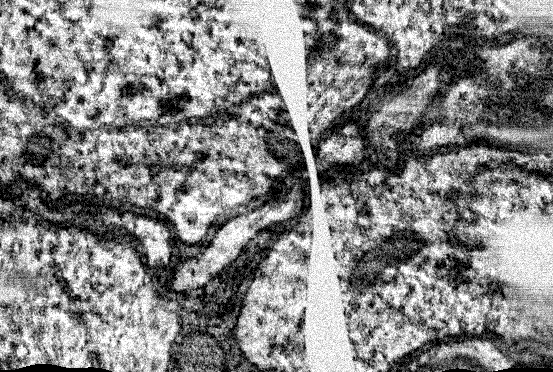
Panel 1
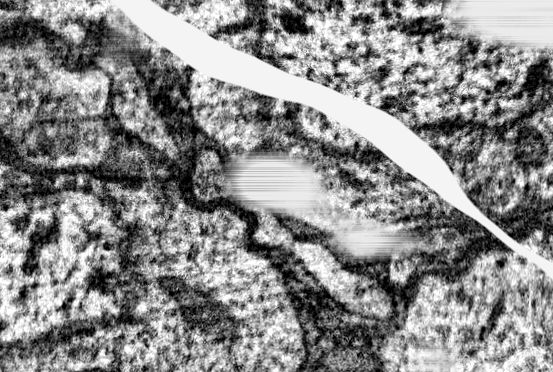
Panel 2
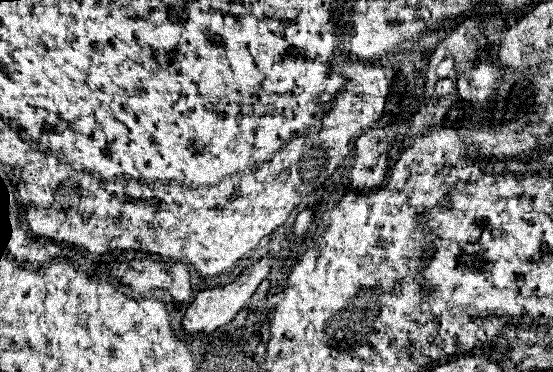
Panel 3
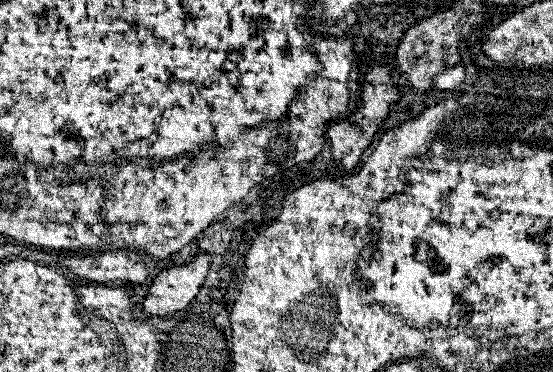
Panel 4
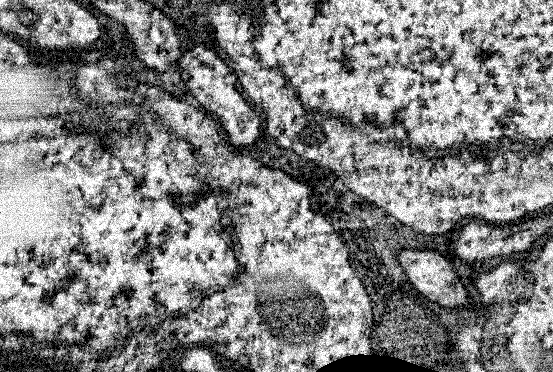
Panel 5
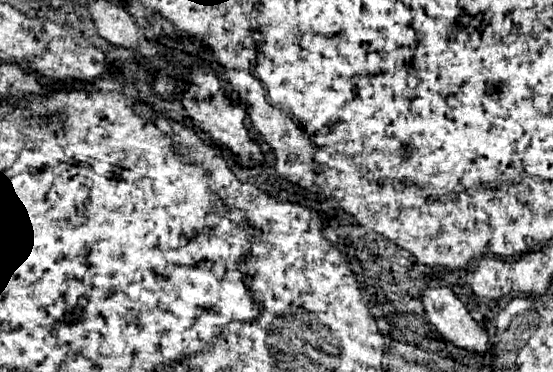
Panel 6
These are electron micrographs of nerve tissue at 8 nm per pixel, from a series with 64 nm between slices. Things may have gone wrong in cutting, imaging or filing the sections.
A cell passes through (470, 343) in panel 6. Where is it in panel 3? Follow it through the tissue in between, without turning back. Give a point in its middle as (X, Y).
(211, 308)

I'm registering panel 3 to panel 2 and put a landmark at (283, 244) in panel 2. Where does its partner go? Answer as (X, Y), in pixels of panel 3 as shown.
(291, 246)

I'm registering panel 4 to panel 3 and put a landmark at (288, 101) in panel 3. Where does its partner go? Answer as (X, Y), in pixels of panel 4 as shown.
(250, 79)

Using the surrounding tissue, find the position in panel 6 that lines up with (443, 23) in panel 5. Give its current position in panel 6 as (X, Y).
(452, 55)

